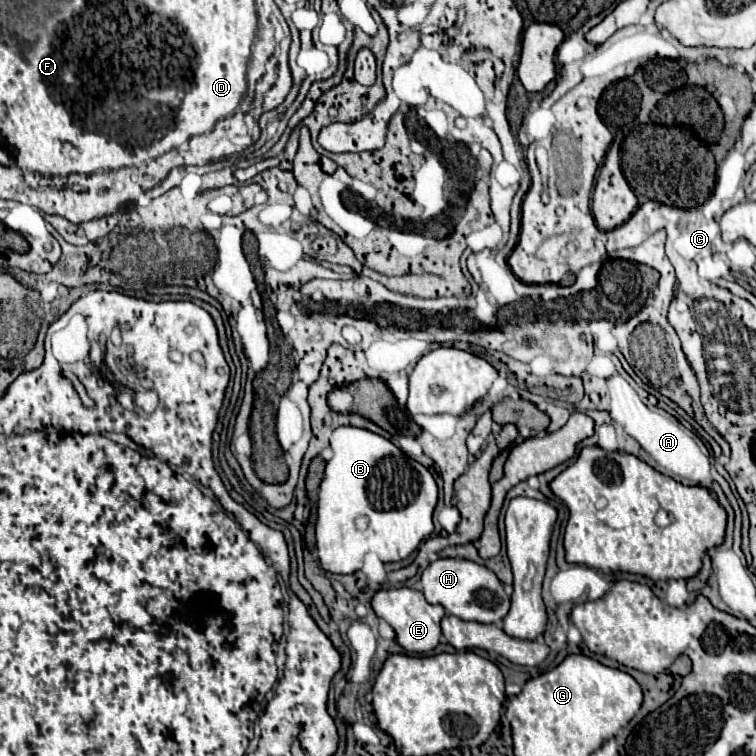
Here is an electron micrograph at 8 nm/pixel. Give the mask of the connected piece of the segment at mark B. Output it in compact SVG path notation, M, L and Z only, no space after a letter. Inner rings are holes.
M351 425L339 427L331 435L333 457L325 465L325 475L318 494L317 521L315 524L316 548L321 567L329 573L355 573L363 567L367 553L377 553L383 563L401 561L409 557L421 541L433 533L433 509L437 505L437 483L433 475L417 461L407 457L389 439L375 435L367 429L355 429ZM367 515L369 525L365 531L355 527L355 517Z

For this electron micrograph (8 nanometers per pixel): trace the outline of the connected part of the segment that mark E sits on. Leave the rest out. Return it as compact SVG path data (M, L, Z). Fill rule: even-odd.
M393 587L393 589L381 589L373 595L371 601L377 617L385 619L397 633L397 643L411 653L427 653L437 647L441 639L441 627L439 621L445 615L445 609L441 605L431 605L425 601L421 591L409 589L409 587Z

